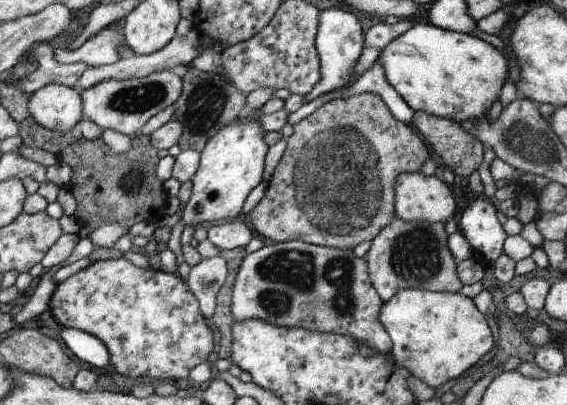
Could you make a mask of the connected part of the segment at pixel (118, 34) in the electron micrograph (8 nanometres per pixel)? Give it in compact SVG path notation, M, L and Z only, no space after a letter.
M124 18L120 21L115 21L111 23L104 29L101 29L96 35L90 37L82 46L75 50L69 50L69 48L64 49L61 44L55 46L53 56L57 62L61 64L73 64L73 63L85 63L88 67L100 67L100 66L109 66L110 64L120 61L122 54L120 49L124 44Z

